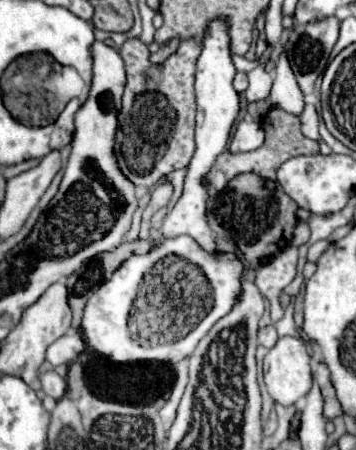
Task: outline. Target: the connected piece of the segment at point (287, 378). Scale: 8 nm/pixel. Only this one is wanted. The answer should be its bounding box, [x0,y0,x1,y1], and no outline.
[263,337,311,405]

